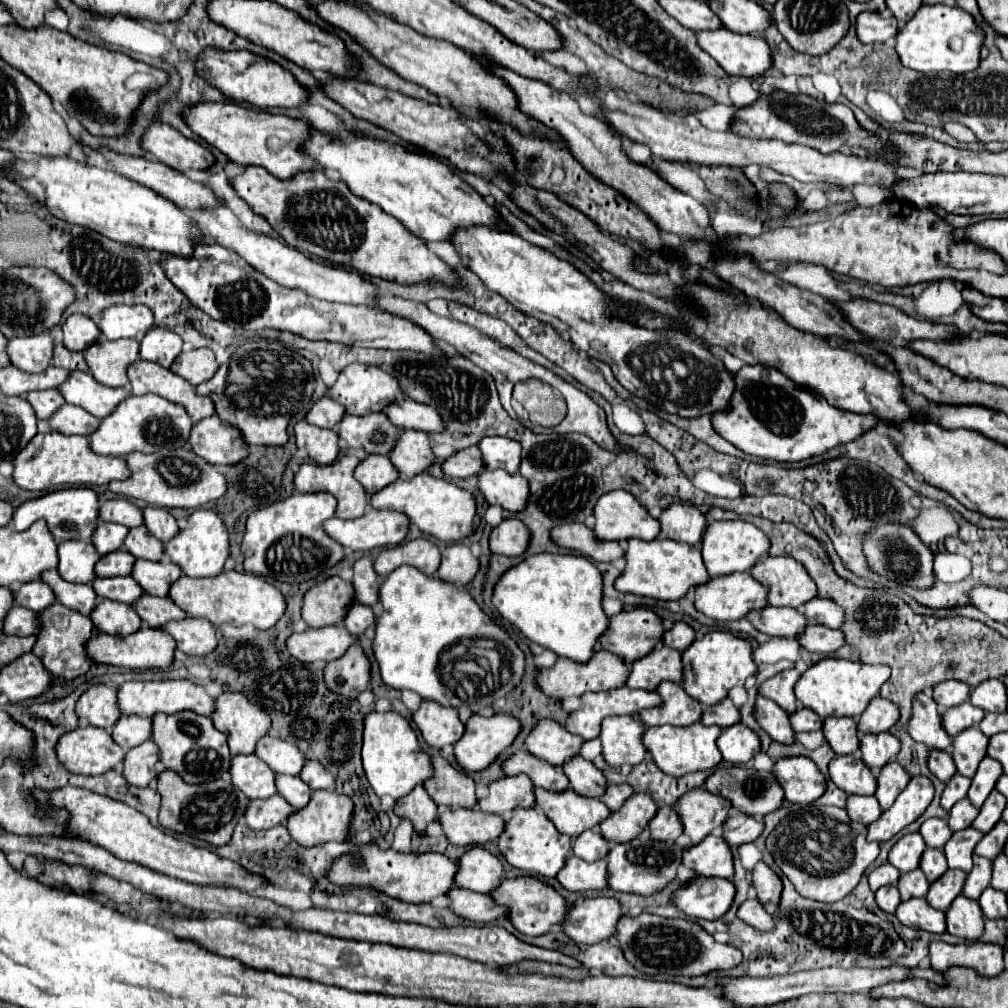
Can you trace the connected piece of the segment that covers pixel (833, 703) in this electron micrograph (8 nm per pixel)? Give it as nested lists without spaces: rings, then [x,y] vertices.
[[[823,658],[801,674],[799,682],[795,684],[795,696],[801,706],[815,710],[821,718],[827,716],[855,718],[865,710],[865,704],[869,704],[869,700],[879,694],[879,688],[889,678],[889,674],[891,668],[881,664],[861,664],[843,658]]]

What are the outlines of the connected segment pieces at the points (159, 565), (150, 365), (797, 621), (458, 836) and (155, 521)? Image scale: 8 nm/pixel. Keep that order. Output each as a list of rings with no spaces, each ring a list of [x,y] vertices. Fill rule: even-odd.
[[[167,558],[157,560],[157,562],[135,560],[131,576],[147,594],[167,596],[169,586],[181,576],[181,570]]]
[[[137,360],[127,368],[127,376],[133,388],[133,394],[147,394],[153,392],[169,402],[181,404],[193,422],[207,418],[215,412],[213,402],[205,396],[197,396],[195,388],[185,382],[181,376],[173,374],[171,370],[157,366],[157,362]]]
[[[765,606],[759,610],[751,610],[745,616],[759,632],[767,634],[767,636],[783,636],[783,638],[793,638],[797,636],[807,620],[805,616],[795,610],[795,608],[773,608],[773,606]]]
[[[437,808],[437,820],[451,844],[459,846],[475,846],[485,844],[487,840],[495,840],[505,820],[497,814],[487,814],[475,808]]]
[[[147,506],[143,510],[143,524],[147,526],[147,530],[157,536],[161,542],[167,542],[169,538],[173,538],[173,534],[177,534],[179,526],[177,520],[165,510],[165,508],[157,508],[157,506]]]

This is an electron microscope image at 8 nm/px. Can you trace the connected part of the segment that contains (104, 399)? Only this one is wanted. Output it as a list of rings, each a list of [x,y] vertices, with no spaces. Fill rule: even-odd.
[[[81,370],[69,372],[69,378],[59,386],[59,392],[65,402],[81,406],[97,418],[105,418],[105,414],[111,414],[117,408],[117,402],[127,398],[123,388],[101,386],[89,372]]]

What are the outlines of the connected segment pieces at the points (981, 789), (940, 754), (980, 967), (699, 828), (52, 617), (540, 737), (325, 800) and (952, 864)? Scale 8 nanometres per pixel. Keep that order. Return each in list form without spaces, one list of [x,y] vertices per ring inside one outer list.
[[[985,756],[975,772],[975,776],[971,778],[971,786],[967,792],[967,798],[973,802],[973,806],[981,808],[981,802],[985,802],[985,798],[989,796],[989,792],[995,788],[997,778],[1003,774],[1001,764],[989,756]]]
[[[929,750],[927,766],[941,782],[947,782],[951,778],[951,774],[957,772],[955,764],[953,764],[953,758],[945,750]]]
[[[931,942],[929,958],[931,968],[945,972],[949,966],[975,968],[981,976],[997,976],[1003,972],[1003,948],[999,944],[987,942],[967,942],[967,944],[947,944]]]
[[[693,788],[685,792],[675,804],[683,824],[683,834],[687,834],[693,844],[719,828],[725,822],[729,808],[731,806],[725,802],[725,798],[711,794],[705,788]]]
[[[53,604],[47,610],[37,612],[37,616],[41,618],[41,632],[37,634],[37,642],[33,646],[33,654],[37,658],[41,658],[45,670],[53,676],[61,676],[61,678],[75,678],[79,674],[85,674],[89,670],[89,666],[93,664],[89,660],[89,656],[85,654],[85,642],[97,634],[97,628],[93,626],[89,616],[77,614],[75,610],[69,610],[61,604]]]
[[[549,718],[537,720],[525,738],[525,748],[553,766],[561,766],[567,758],[573,758],[581,744],[581,736],[571,734],[563,724]]]
[[[313,790],[311,800],[307,806],[295,810],[287,818],[287,830],[295,842],[301,846],[317,846],[327,840],[339,840],[345,842],[349,836],[349,822],[351,822],[353,802],[345,794],[337,794],[333,790]]]
[[[971,826],[965,830],[953,832],[953,836],[947,840],[947,844],[943,848],[949,868],[961,868],[961,870],[969,872],[973,866],[973,862],[971,862],[973,848],[981,838],[983,838],[983,834],[979,830],[973,830]]]

